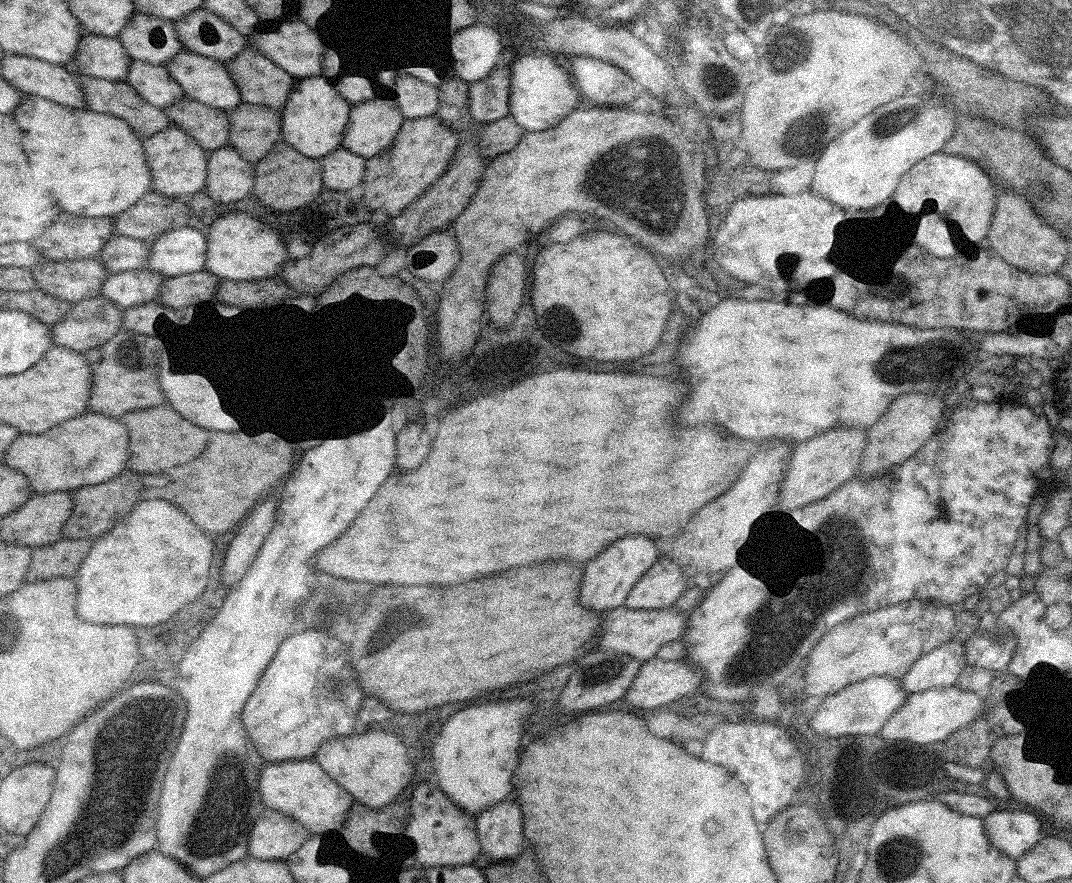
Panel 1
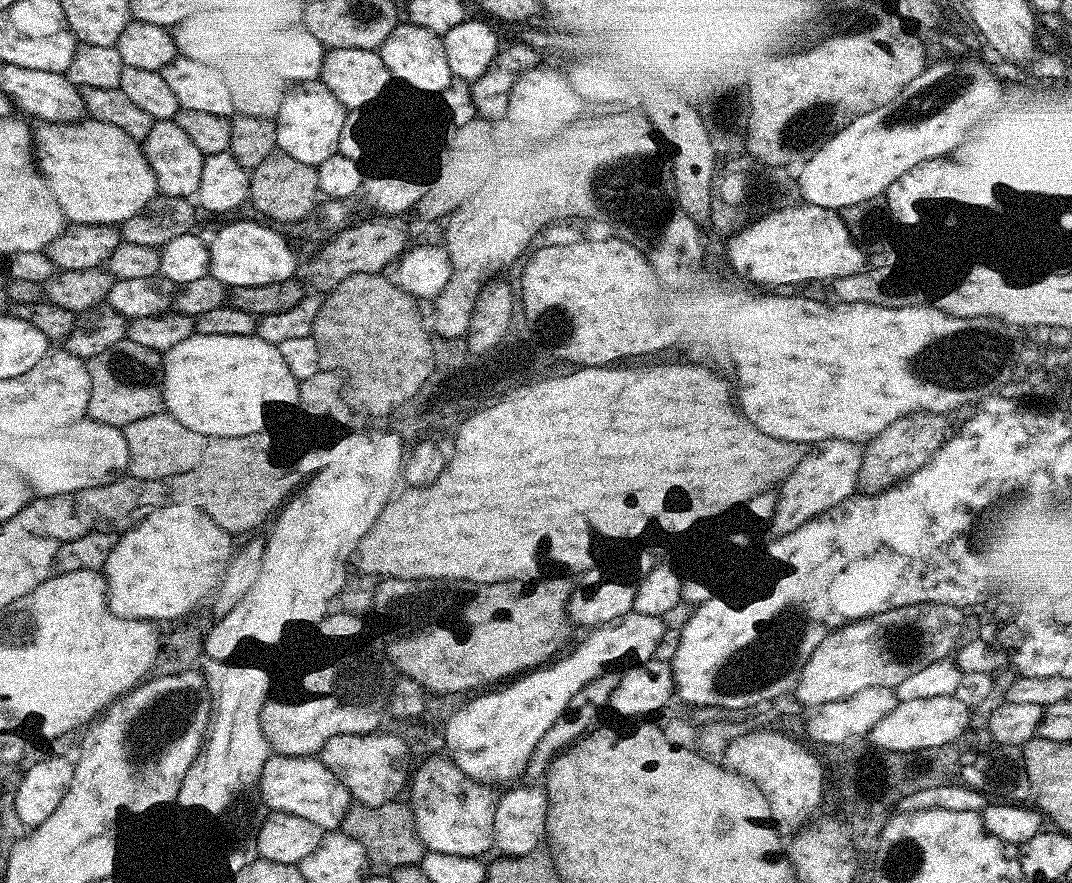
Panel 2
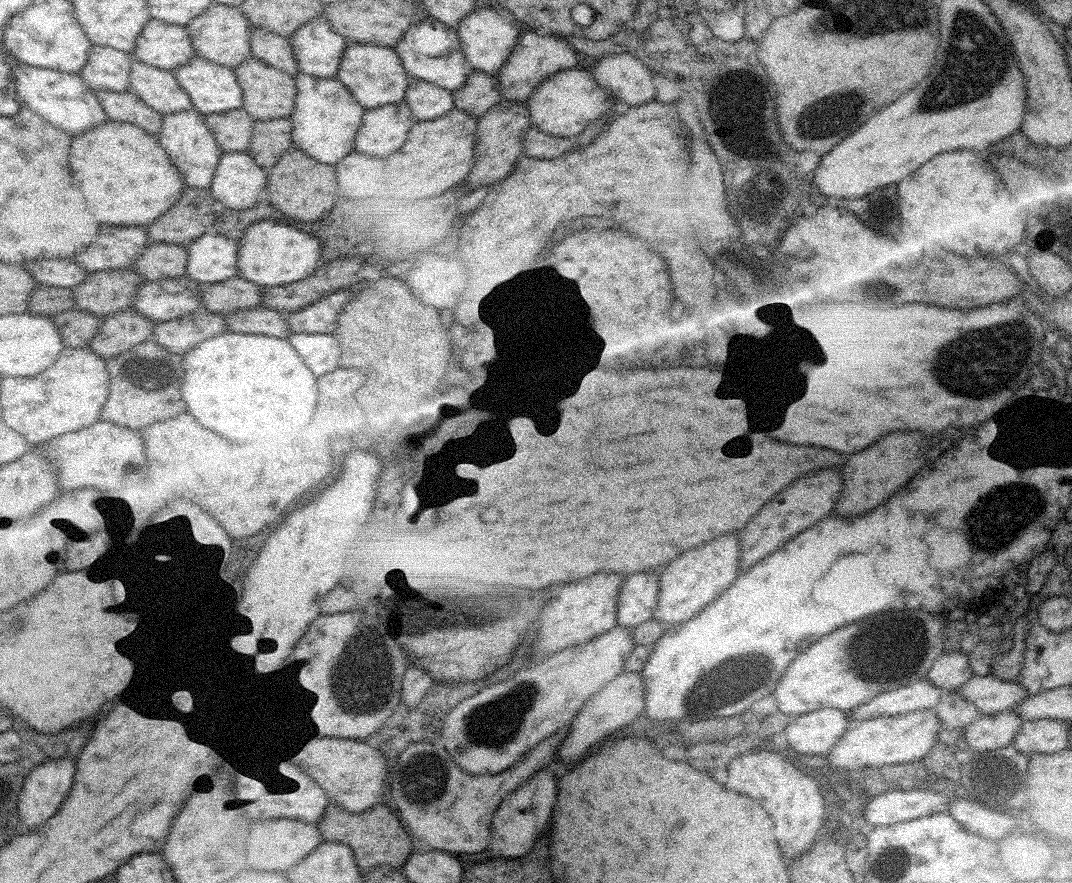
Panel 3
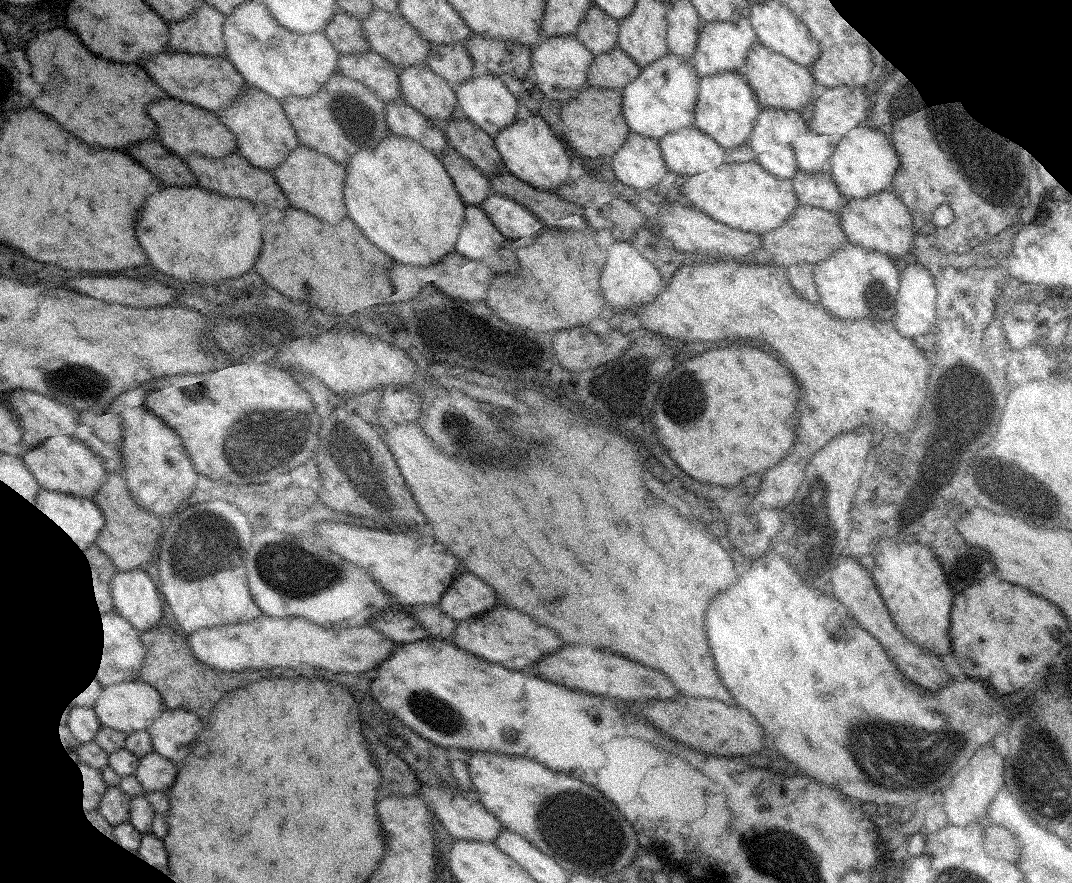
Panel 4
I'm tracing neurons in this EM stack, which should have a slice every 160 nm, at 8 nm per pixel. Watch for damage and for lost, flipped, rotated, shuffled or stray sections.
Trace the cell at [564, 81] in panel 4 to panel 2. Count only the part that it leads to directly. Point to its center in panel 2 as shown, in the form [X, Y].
[225, 185]

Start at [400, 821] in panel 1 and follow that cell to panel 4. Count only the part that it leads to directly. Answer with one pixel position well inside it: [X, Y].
[129, 535]

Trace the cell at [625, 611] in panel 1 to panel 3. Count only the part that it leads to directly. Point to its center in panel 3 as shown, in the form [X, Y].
[490, 733]

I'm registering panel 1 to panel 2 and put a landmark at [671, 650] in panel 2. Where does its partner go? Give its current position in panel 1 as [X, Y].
[657, 655]

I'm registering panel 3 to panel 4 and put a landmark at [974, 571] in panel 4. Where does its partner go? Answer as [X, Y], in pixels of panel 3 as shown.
[889, 192]

